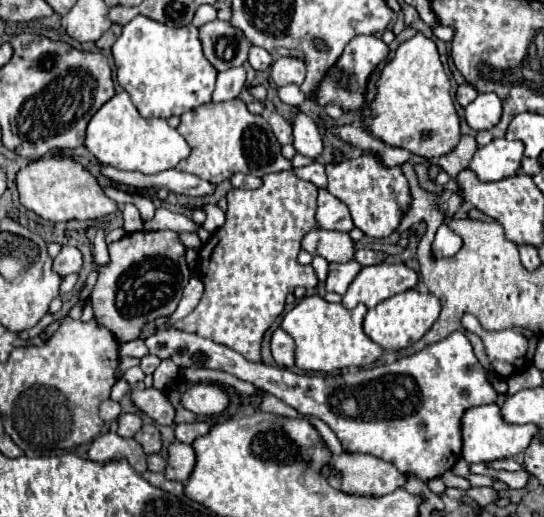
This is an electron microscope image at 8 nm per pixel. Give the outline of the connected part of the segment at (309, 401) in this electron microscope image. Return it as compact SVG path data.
M173 325L167 327L167 329L157 329L153 335L149 335L149 337L145 339L145 345L147 345L147 349L149 349L149 355L155 355L155 357L159 357L159 359L171 359L171 361L173 361L177 367L181 367L181 369L187 369L187 367L221 369L221 371L227 371L227 373L231 373L231 375L235 375L235 377L239 377L239 379L243 379L243 381L249 381L249 383L253 383L257 389L263 389L263 391L271 393L271 395L275 395L277 399L281 399L283 403L295 407L299 413L315 415L315 417L323 419L323 421L333 429L333 433L339 437L339 441L341 441L341 445L343 445L345 451L349 451L349 453L367 453L367 455L373 455L373 457L377 457L377 459L389 461L389 463L393 463L401 473L405 473L405 475L413 473L415 477L421 477L423 481L429 481L429 479L433 479L433 477L441 477L441 473L453 469L453 465L457 463L457 459L459 459L459 455L461 455L461 417L463 417L463 413L465 413L469 407L477 407L477 405L485 405L485 403L497 403L497 399L499 399L499 397L497 397L497 391L495 391L493 385L487 381L485 369L481 367L481 363L479 363L477 357L473 355L473 349L471 349L469 339L467 339L465 333L461 333L461 331L451 333L449 337L445 337L445 339L441 339L441 341L437 341L437 343L425 347L425 349L421 349L421 351L415 353L415 355L401 357L401 359L393 361L393 363L379 365L379 367L373 367L373 369L355 369L355 371L349 371L349 373L345 373L345 375L301 375L301 373L293 373L293 371L287 369L287 367L267 365L267 363L253 363L253 361L247 361L245 357L241 357L241 353L229 349L227 345L219 345L219 343L209 341L209 339L205 339L205 337L197 337L197 335L193 335L193 333L179 331L179 329L173 327Z

